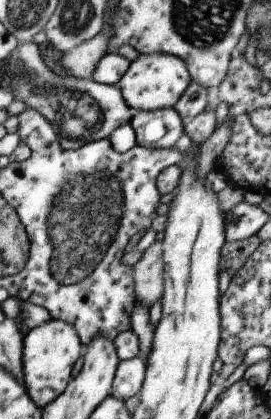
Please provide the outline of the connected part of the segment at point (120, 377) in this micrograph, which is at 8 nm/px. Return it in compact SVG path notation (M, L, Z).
M138 354L131 359L119 361L112 382L111 394L118 400L128 400L141 388L145 371L144 358Z

